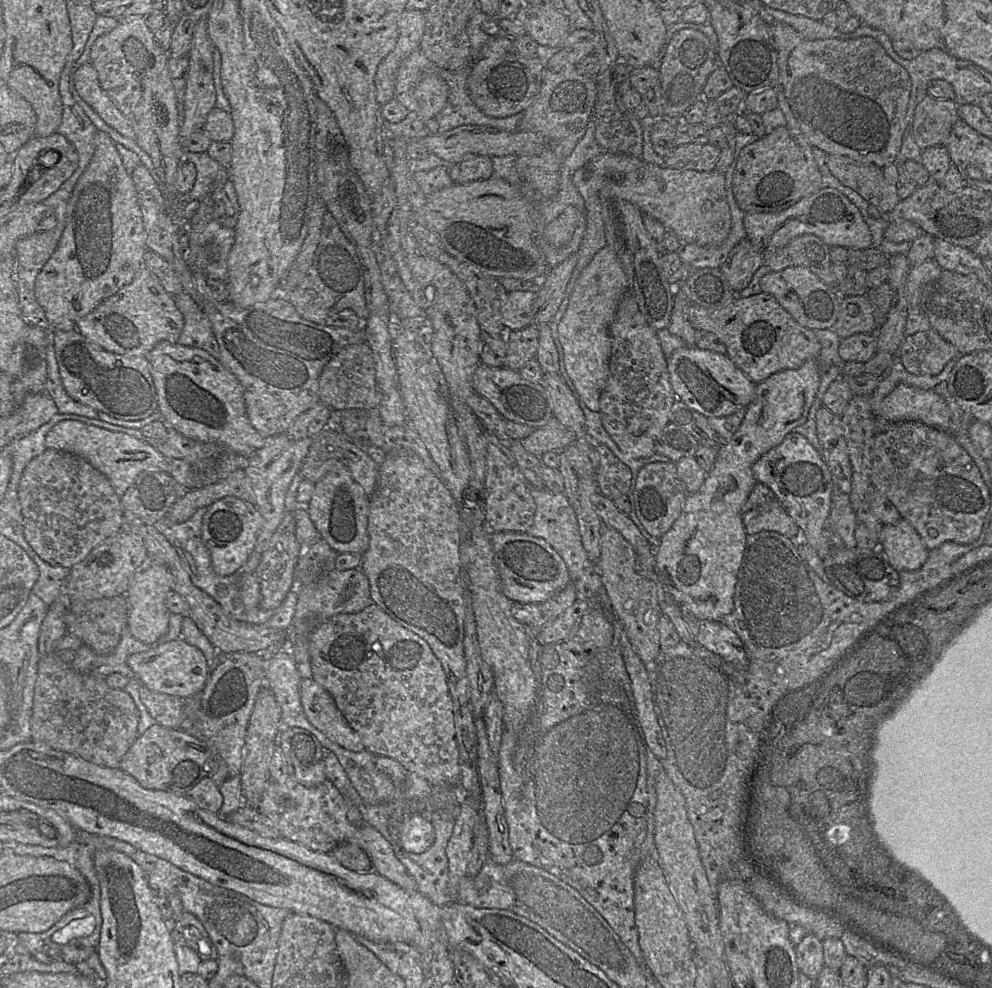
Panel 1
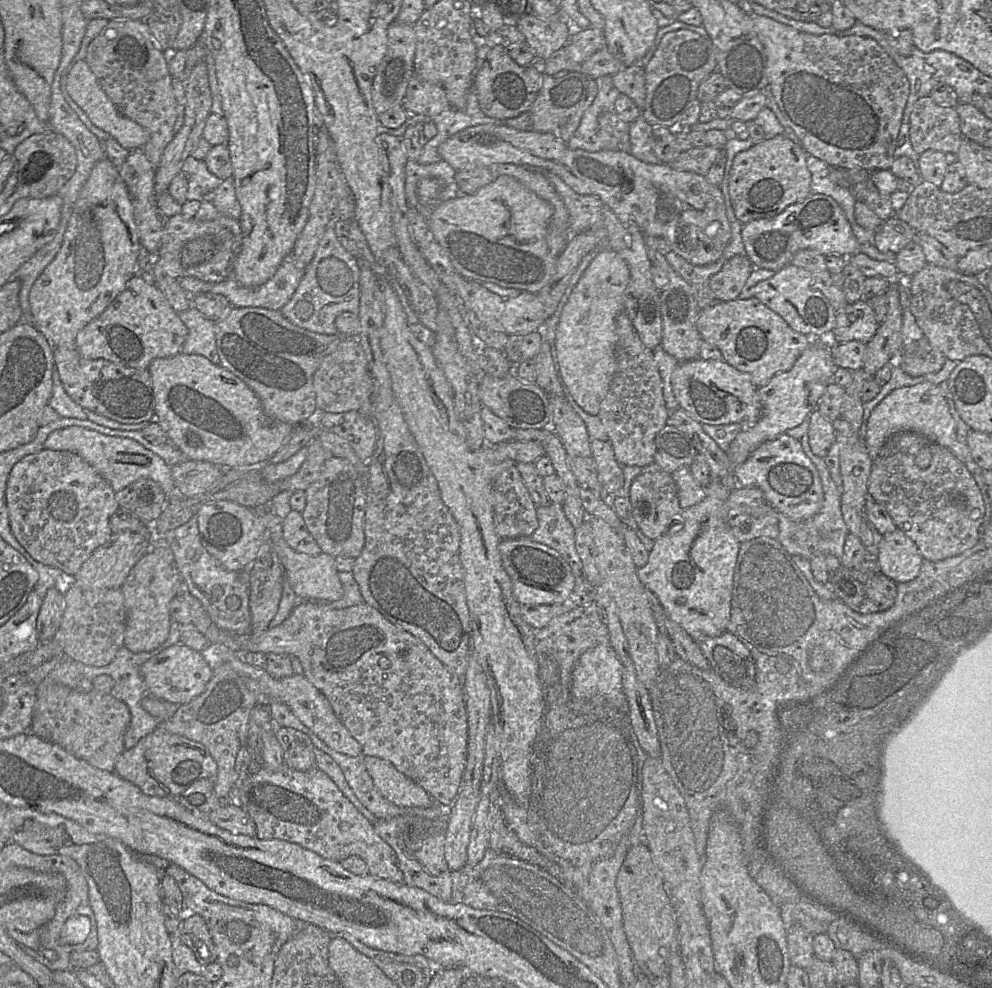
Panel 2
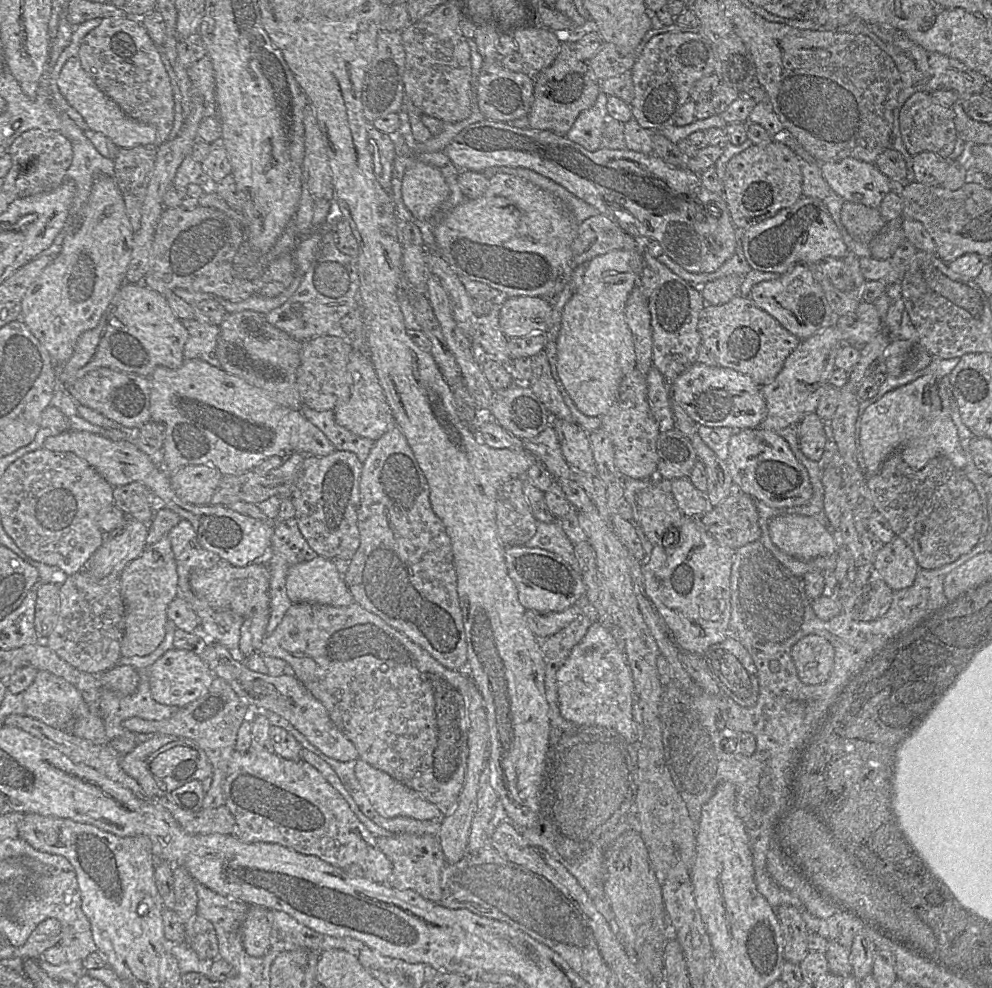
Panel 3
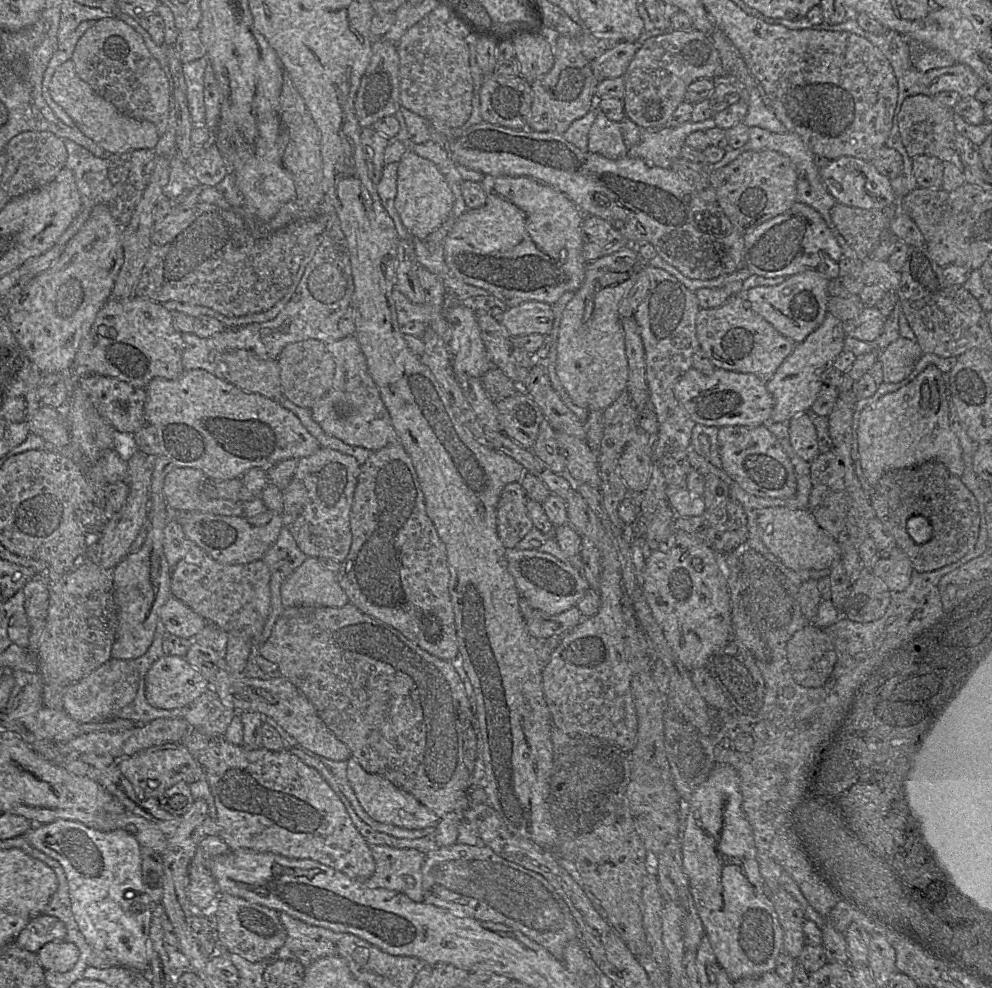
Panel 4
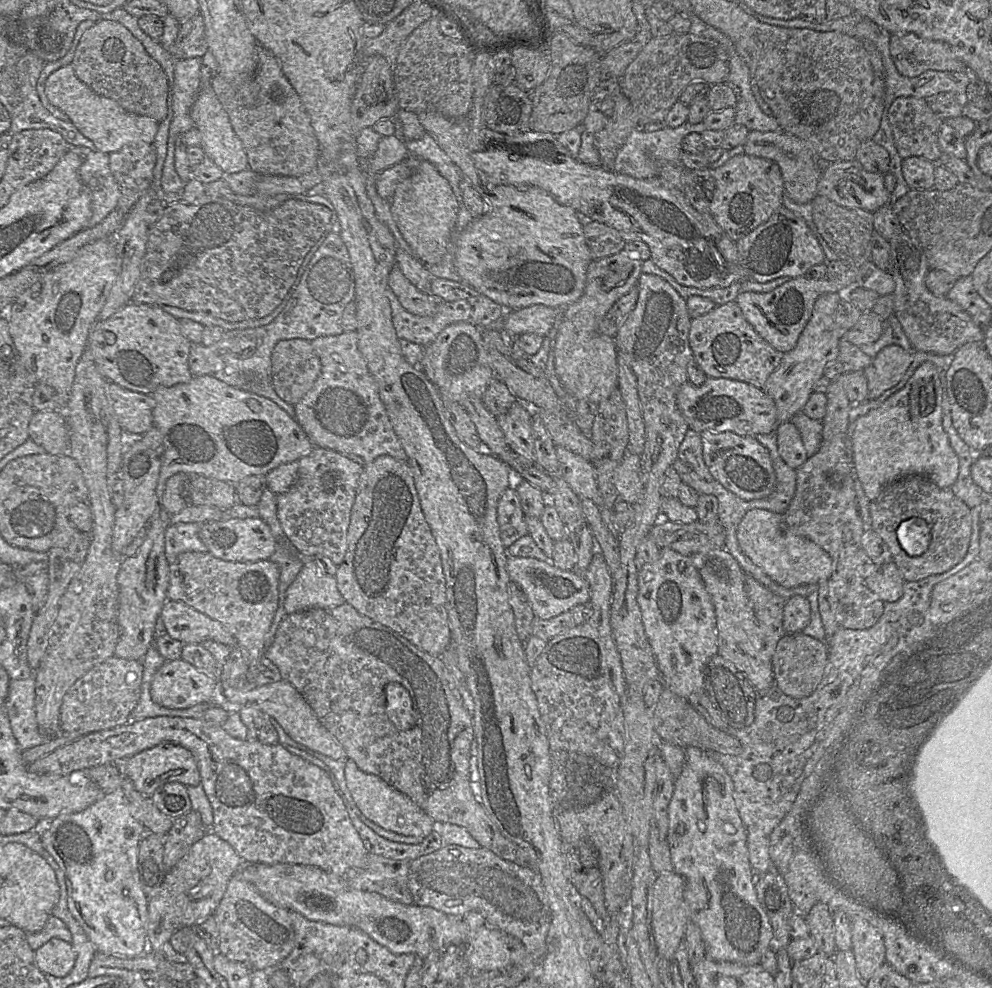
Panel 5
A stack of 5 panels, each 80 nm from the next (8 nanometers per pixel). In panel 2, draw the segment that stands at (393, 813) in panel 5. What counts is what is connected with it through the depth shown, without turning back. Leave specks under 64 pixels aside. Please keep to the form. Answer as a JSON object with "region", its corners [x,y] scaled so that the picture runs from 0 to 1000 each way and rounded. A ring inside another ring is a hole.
{"region":[[[368,765],[367,772],[380,799],[396,814],[426,818],[436,814],[436,809],[424,796],[400,779],[390,769]]]}

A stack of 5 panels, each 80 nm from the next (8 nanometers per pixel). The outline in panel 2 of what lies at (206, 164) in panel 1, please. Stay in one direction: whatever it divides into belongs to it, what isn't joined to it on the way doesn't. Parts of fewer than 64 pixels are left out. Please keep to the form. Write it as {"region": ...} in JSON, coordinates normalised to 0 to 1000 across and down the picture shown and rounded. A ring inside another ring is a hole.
{"region":[[[194,158],[186,162],[182,174],[190,183],[189,202],[212,203],[212,195],[224,184],[210,172],[206,162]]]}

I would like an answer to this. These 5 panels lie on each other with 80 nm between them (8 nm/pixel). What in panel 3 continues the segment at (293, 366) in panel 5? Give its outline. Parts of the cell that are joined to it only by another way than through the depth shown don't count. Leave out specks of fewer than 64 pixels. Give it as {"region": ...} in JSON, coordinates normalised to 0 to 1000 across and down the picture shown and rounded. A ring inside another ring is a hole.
{"region":[[[326,340],[305,346],[302,369],[298,378],[299,394],[305,411],[318,416],[332,416],[352,404],[350,367],[355,354],[353,342]]]}

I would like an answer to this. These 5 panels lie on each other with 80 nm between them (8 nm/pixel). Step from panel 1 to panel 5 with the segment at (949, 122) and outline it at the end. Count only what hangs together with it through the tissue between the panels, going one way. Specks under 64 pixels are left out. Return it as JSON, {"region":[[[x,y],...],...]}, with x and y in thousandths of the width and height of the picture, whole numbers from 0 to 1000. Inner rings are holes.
{"region":[[[922,98],[903,99],[894,111],[894,118],[902,150],[909,161],[925,158],[942,165],[946,164],[950,155],[952,155],[946,144],[947,131],[952,121],[939,111],[933,100]]]}

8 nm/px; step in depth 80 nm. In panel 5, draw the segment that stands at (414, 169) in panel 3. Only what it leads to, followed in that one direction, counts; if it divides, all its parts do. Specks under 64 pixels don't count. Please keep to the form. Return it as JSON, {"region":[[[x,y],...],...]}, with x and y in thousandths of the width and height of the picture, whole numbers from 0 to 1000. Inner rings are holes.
{"region":[[[423,161],[419,172],[406,182],[394,201],[394,217],[416,258],[428,269],[441,267],[453,254],[463,205],[453,184],[432,163]]]}

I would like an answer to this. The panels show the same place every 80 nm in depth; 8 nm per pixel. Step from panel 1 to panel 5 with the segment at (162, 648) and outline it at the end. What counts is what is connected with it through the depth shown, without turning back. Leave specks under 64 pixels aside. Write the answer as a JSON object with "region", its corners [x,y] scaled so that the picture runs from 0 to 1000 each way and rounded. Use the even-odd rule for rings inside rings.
{"region":[[[184,667],[166,669],[152,691],[154,711],[171,718],[211,713],[220,702],[220,688]]]}

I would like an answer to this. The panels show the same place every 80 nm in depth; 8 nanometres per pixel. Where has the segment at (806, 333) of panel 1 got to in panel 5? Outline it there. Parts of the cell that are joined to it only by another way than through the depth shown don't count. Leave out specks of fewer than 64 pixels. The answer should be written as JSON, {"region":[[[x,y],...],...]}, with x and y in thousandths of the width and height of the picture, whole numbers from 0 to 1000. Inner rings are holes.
{"region":[[[741,304],[698,323],[695,348],[699,362],[714,382],[735,383],[768,394],[790,360],[761,335]]]}

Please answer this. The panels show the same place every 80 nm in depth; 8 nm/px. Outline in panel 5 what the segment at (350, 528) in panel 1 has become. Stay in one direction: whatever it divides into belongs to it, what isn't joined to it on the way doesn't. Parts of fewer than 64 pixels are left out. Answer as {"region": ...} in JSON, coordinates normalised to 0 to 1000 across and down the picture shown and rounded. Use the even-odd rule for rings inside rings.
{"region":[[[317,452],[316,456],[301,467],[299,483],[295,491],[279,501],[279,524],[289,548],[306,563],[326,562],[339,573],[343,572],[350,558],[350,538],[354,516],[358,507],[366,472],[342,457]]]}

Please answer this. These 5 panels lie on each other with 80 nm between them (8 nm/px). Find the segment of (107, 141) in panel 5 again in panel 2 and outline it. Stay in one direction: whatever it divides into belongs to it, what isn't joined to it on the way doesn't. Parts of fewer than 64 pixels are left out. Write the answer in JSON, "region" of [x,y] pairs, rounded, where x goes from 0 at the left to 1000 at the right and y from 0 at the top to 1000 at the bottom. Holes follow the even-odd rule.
{"region":[[[86,62],[73,63],[66,77],[66,91],[71,99],[88,115],[92,123],[116,141],[124,150],[132,153],[143,150],[149,144],[150,133],[120,113]]]}

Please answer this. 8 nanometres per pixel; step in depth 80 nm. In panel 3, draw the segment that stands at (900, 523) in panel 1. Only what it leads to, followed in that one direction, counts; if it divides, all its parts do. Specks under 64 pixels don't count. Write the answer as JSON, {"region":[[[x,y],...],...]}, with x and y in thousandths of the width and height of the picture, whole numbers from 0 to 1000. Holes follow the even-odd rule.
{"region":[[[903,541],[885,558],[880,573],[900,598],[918,593],[926,575],[918,555]]]}

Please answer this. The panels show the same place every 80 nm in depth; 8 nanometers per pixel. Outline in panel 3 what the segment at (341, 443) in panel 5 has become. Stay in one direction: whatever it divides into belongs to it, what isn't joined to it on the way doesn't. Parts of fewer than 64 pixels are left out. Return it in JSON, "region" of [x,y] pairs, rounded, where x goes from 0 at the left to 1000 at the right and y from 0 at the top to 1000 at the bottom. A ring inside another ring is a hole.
{"region":[[[359,352],[352,359],[350,387],[353,402],[336,415],[339,428],[361,441],[381,445],[397,430],[397,424],[373,362]]]}

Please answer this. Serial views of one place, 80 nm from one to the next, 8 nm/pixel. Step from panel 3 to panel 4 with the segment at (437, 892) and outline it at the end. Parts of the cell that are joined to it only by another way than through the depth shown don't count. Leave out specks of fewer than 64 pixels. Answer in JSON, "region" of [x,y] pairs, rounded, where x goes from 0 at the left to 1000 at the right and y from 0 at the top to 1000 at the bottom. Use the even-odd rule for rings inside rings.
{"region":[[[373,856],[378,871],[378,883],[371,890],[364,890],[371,899],[387,899],[405,904],[414,911],[424,914],[427,912],[425,898],[425,876],[429,864],[418,859],[400,859],[391,856]]]}

